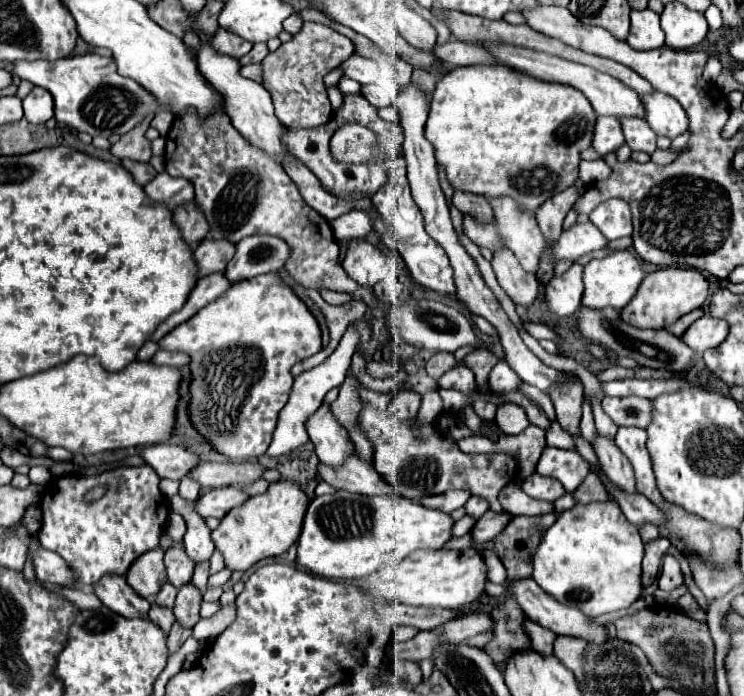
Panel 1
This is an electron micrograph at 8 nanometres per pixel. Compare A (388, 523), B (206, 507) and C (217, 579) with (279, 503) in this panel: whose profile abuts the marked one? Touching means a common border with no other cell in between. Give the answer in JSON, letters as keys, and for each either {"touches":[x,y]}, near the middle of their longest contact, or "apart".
{"A":{"touches":[303,520]},"B":{"touches":[233,507]},"C":{"touches":[230,569]}}

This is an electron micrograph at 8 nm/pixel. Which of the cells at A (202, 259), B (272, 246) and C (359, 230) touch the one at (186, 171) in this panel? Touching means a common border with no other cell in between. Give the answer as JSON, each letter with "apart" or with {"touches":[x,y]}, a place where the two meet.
{"A":{"touches":[220,241]},"B":{"touches":[270,237]},"C":{"touches":[332,231]}}

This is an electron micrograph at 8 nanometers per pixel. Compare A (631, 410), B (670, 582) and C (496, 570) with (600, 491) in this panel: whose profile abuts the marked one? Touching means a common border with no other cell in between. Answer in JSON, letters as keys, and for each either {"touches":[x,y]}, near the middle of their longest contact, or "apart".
{"A":"apart","B":"apart","C":"apart"}

